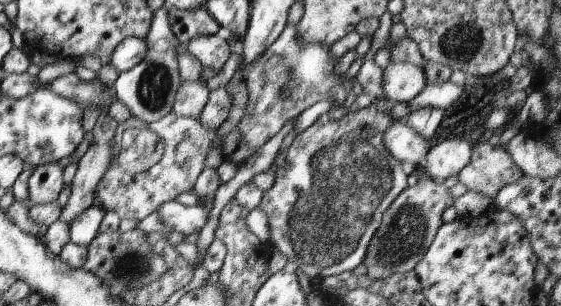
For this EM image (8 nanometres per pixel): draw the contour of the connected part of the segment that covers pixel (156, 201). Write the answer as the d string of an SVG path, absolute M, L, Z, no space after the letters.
M173 111L163 118L147 125L164 142L164 152L161 160L153 164L151 168L137 174L129 175L120 169L117 155L119 154L119 142L121 133L129 127L139 127L142 123L138 118L129 117L122 124L116 126L113 140L111 140L111 162L109 168L98 182L97 196L100 207L104 211L112 211L119 219L133 219L141 221L152 212L156 212L161 203L171 201L179 197L183 192L192 190L195 178L199 176L205 166L204 160L209 152L209 144L215 138L215 130L203 130L198 118L185 118L175 116Z

